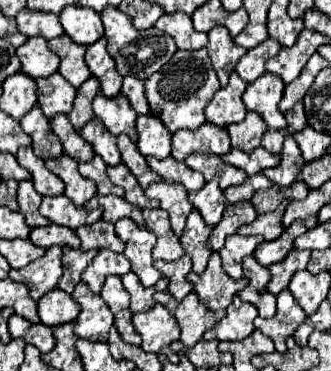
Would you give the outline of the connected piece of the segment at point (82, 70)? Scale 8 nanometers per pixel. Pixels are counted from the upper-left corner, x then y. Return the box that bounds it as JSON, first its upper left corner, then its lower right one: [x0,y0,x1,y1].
[48,34,90,88]

